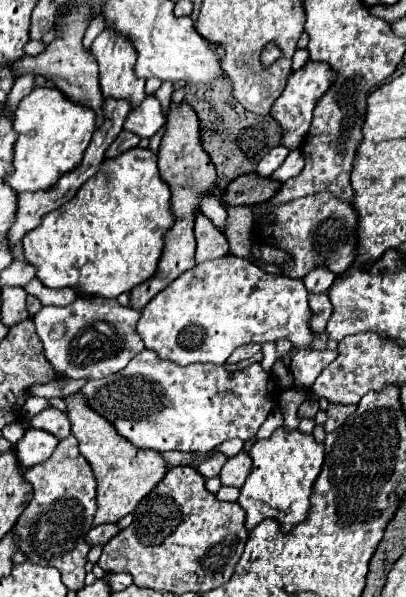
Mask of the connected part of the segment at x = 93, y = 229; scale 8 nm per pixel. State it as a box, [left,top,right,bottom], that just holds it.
[22,148,174,298]

